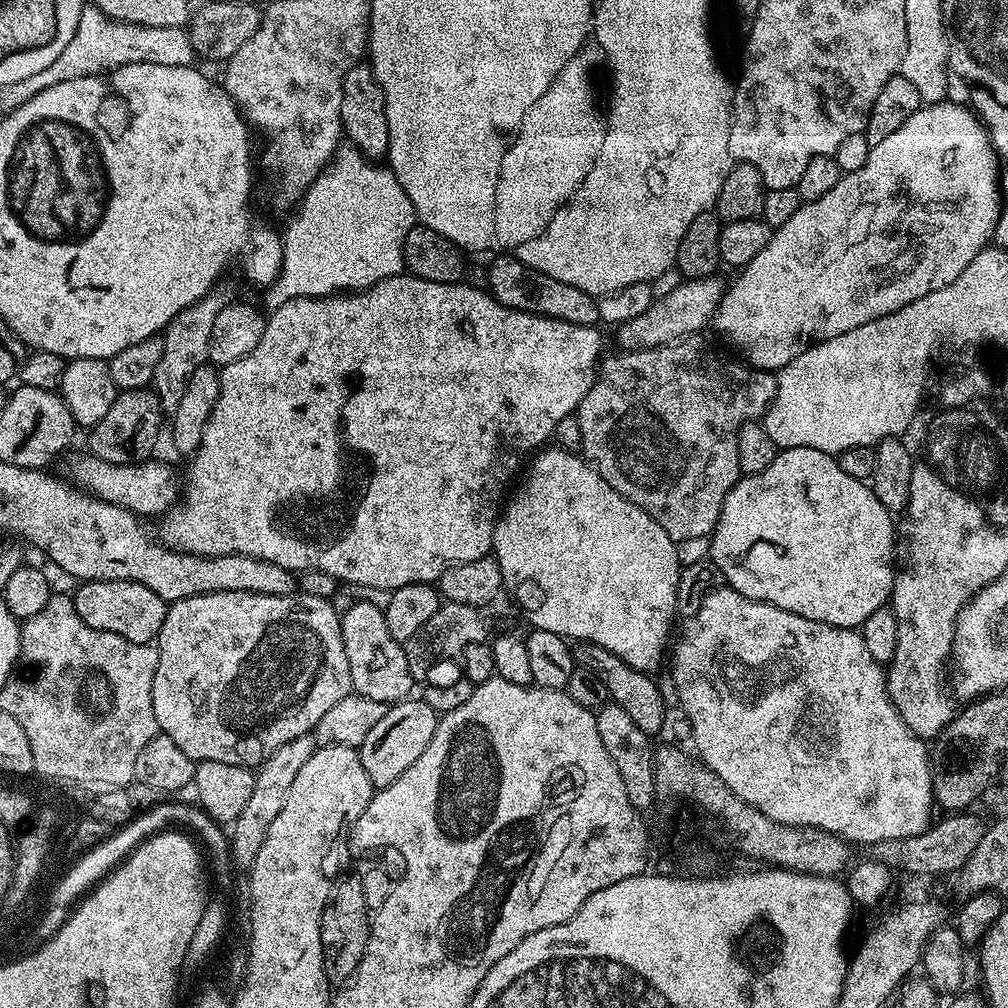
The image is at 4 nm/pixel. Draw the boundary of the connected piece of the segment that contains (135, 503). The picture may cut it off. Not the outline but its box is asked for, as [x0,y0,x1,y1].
[72,454,178,518]

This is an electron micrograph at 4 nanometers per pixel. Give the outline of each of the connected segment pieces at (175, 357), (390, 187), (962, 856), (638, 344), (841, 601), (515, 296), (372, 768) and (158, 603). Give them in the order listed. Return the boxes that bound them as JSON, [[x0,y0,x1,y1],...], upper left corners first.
[[151,287,234,414],[263,146,418,310],[871,810,985,876],[615,275,725,352],[710,448,898,630],[487,254,599,326],[358,698,437,789],[72,580,168,644]]

